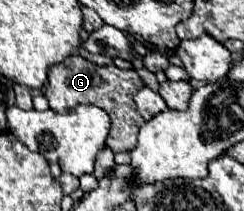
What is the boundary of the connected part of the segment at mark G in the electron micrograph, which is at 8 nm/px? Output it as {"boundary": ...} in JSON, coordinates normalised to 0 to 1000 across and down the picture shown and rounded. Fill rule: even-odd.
{"boundary":[[[299,251],[266,289],[209,318],[184,460],[201,479],[201,507],[234,536],[275,536],[283,517],[332,488],[373,488],[439,526],[455,555],[455,630],[439,649],[439,697],[455,697],[463,725],[488,725],[488,716],[553,706],[570,602],[594,583],[594,564],[561,536],[561,507],[545,479],[553,441],[578,412],[586,412],[586,384],[553,346],[553,327],[488,327],[471,308],[398,308],[357,289],[340,261]]]}

